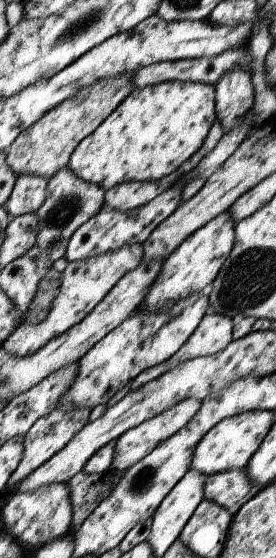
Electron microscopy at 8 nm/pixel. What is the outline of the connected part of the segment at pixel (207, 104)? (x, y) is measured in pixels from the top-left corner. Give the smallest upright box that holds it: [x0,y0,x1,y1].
[68,81,217,192]

